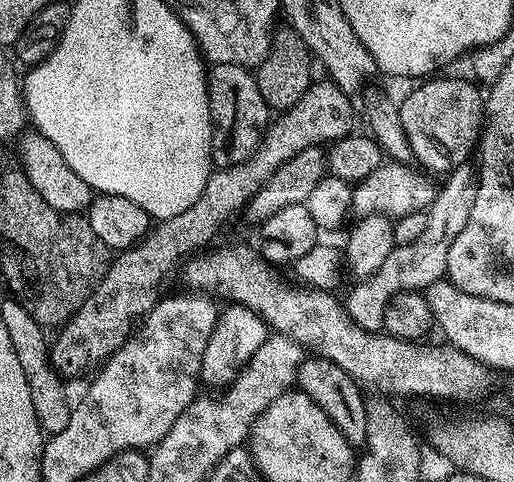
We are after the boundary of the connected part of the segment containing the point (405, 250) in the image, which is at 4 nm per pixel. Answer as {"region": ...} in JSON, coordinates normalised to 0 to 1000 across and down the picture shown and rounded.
{"region":[[[909,338],[887,346],[862,373],[868,378],[858,378],[848,413],[837,432],[827,436],[833,446],[833,471],[825,471],[817,496],[809,496],[809,504],[768,508],[755,537],[747,537],[739,562],[732,562],[722,575],[702,577],[695,585],[696,593],[669,616],[677,654],[695,674],[720,691],[737,689],[747,670],[747,645],[765,616],[780,608],[825,604],[840,587],[868,575],[872,519],[877,517],[879,504],[887,504],[887,488],[903,479],[911,446],[918,446],[918,429],[926,421],[930,359],[918,344],[920,340]]]}

